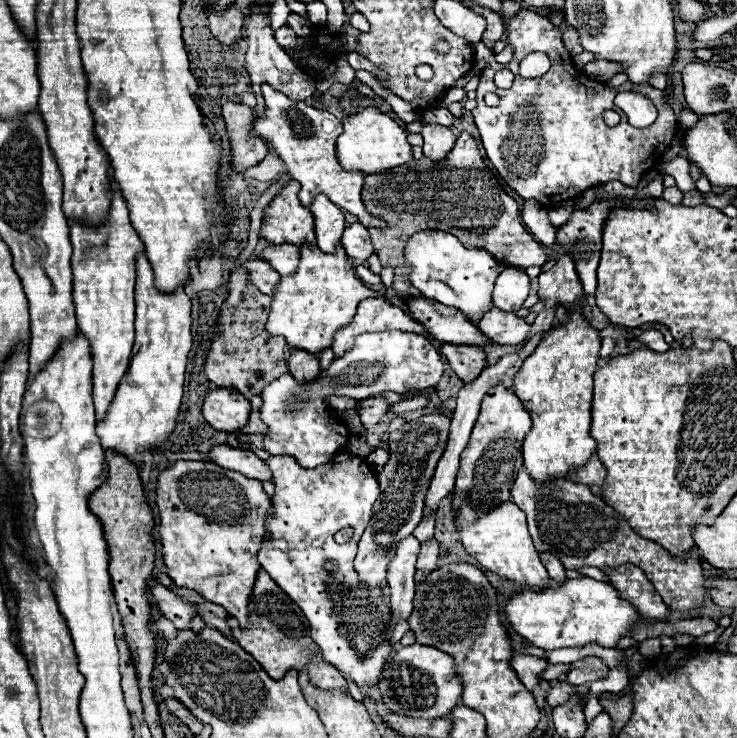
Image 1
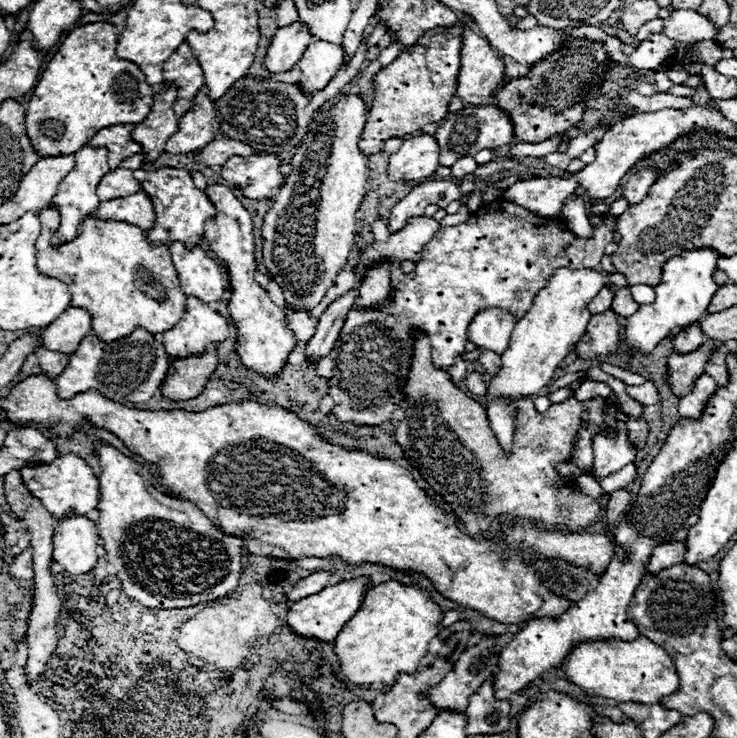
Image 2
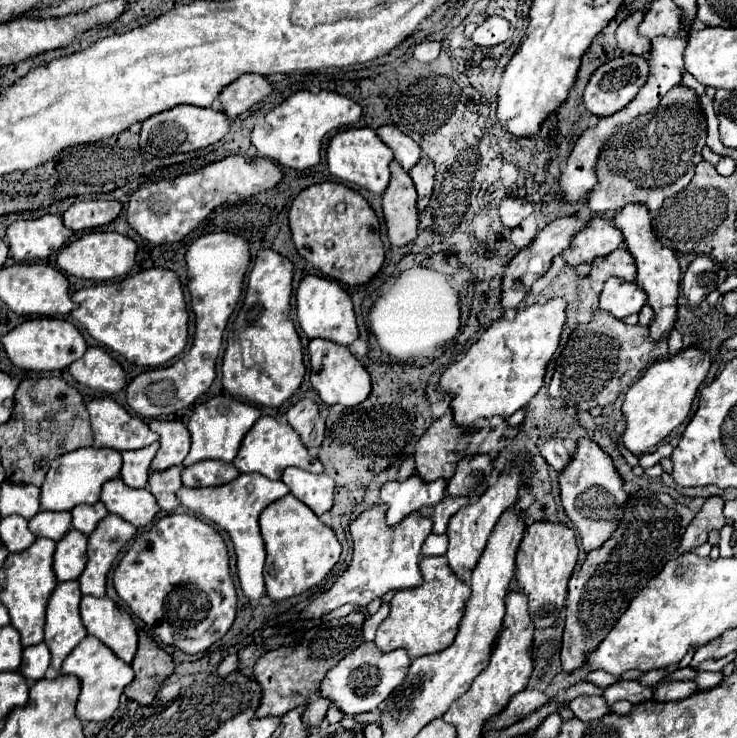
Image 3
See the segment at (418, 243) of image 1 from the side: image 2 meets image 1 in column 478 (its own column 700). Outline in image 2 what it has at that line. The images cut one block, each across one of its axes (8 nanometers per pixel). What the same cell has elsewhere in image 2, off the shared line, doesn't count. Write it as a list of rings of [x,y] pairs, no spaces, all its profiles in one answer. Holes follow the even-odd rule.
[[[704,248],[704,250],[686,250],[680,256],[674,256],[668,262],[664,262],[660,284],[654,286],[656,300],[652,304],[642,304],[632,316],[626,318],[624,342],[628,346],[628,354],[636,350],[642,354],[650,354],[662,338],[672,334],[674,328],[692,324],[700,320],[702,314],[706,314],[706,308],[718,290],[718,284],[712,278],[718,258],[720,256],[716,252]]]

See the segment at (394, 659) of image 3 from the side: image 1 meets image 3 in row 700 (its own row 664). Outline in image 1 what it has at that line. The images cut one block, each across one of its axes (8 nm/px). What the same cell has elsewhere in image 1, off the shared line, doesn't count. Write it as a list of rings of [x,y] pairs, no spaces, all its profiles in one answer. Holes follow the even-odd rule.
[[[270,456],[264,462],[272,472],[274,498],[272,498],[272,510],[266,518],[266,534],[260,546],[262,550],[258,552],[258,562],[270,574],[270,578],[302,608],[302,612],[310,622],[310,634],[314,642],[320,646],[324,660],[332,664],[336,670],[340,670],[342,674],[350,676],[358,686],[376,684],[382,672],[382,664],[386,662],[386,656],[392,652],[390,642],[384,640],[384,632],[392,624],[390,608],[386,604],[376,604],[380,600],[380,590],[362,588],[358,574],[354,572],[352,566],[358,540],[366,530],[372,518],[372,506],[380,496],[374,470],[364,458],[358,456],[354,456],[348,462],[340,462],[340,464],[330,462],[318,468],[302,468],[296,464],[292,456]],[[344,526],[354,528],[354,538],[348,544],[338,544],[334,542],[334,534]],[[328,560],[338,562],[336,572],[322,570],[324,562]]]

